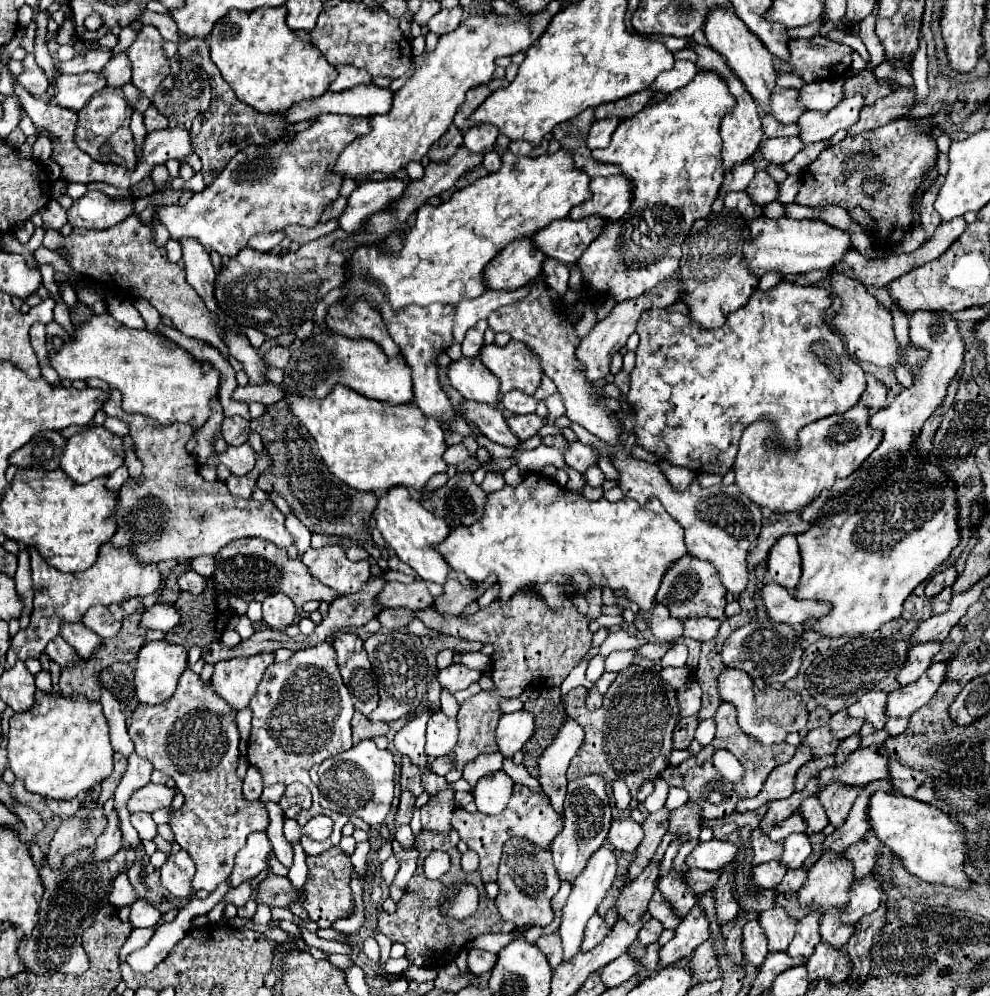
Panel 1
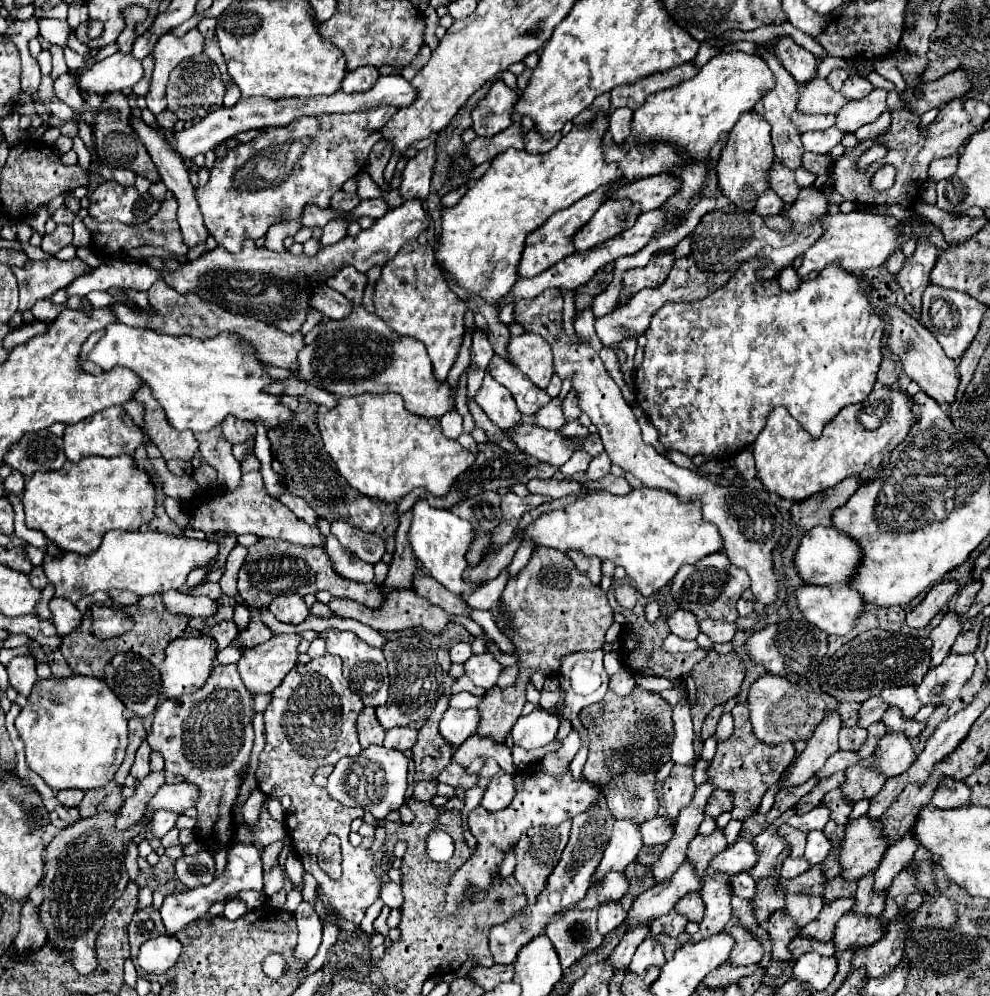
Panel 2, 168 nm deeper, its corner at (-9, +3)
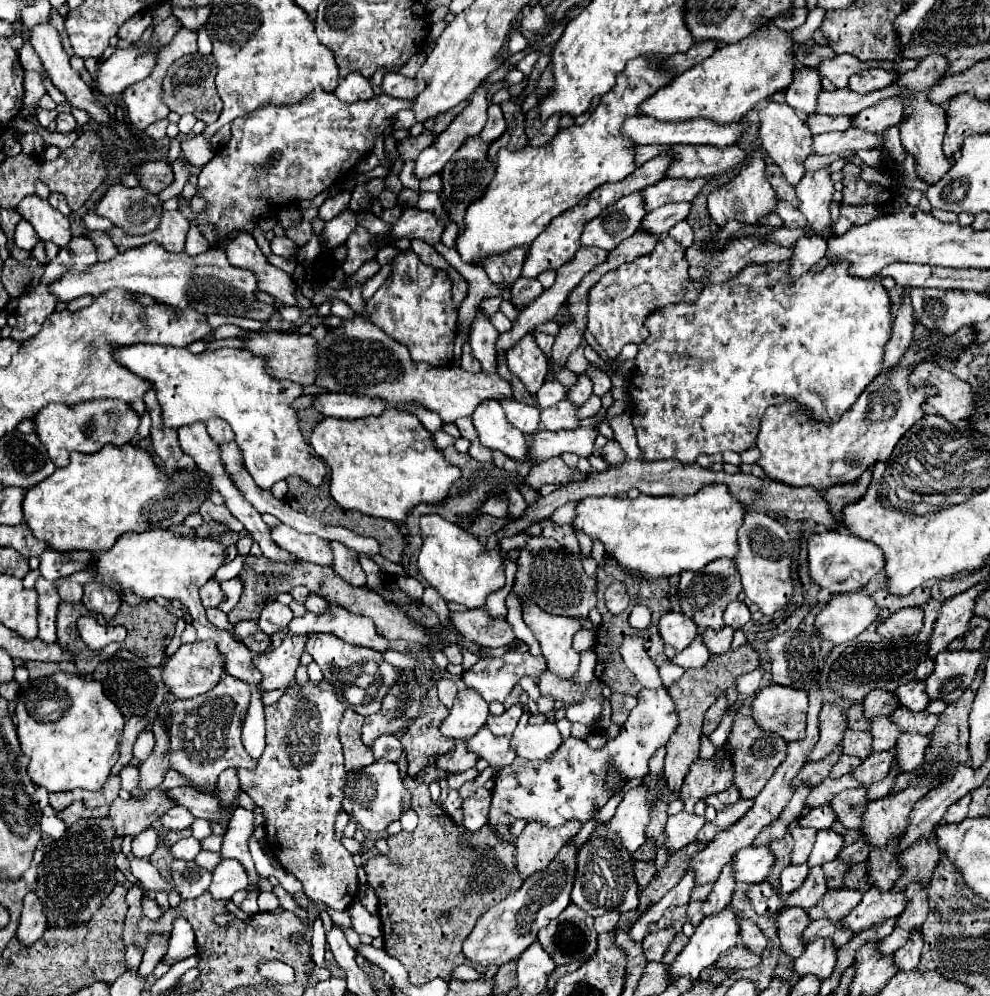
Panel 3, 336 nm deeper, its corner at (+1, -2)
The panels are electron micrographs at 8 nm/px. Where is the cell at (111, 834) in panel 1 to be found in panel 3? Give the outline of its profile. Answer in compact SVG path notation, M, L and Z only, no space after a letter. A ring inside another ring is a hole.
M157 719L153 723L153 733L155 733L155 749L153 753L149 755L149 759L139 767L139 773L141 773L141 781L139 781L139 787L137 791L131 791L133 797L141 797L143 793L151 791L151 789L157 789L161 785L161 779L167 771L167 765L169 765L169 757L167 757L167 749L169 749L169 737L167 737L167 727L165 727L165 721Z

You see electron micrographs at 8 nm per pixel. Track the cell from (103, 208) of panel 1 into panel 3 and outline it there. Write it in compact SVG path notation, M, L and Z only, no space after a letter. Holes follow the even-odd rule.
M121 183L109 185L103 197L95 203L95 213L121 227L127 235L143 235L159 223L161 201L157 195L135 187L127 189Z

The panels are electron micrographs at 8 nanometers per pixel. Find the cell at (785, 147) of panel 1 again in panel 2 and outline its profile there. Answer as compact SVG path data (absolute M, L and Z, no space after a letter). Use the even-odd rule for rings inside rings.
M831 126L831 128L821 130L821 132L805 132L805 134L801 136L801 140L803 140L805 150L809 150L809 152L829 154L829 152L833 150L833 146L841 144L841 140L843 140L845 134L847 134L847 132L839 130L837 126Z

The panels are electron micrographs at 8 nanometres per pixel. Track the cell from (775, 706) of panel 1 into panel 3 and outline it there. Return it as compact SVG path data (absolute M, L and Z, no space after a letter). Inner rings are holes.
M777 683L763 687L751 703L751 717L761 729L781 735L787 743L801 741L805 739L807 693Z

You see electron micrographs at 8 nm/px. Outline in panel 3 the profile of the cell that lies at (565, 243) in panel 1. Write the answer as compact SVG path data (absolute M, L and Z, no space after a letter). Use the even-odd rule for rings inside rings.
M641 193L625 195L585 225L581 235L581 247L599 247L611 251L639 229L643 217L645 209Z

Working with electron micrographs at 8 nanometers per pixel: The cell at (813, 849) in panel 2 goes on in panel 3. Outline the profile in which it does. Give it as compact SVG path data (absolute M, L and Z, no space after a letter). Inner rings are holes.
M831 829L817 831L817 839L815 839L813 851L811 851L809 861L807 861L809 867L817 867L817 865L823 865L827 861L833 861L837 857L837 853L841 851L841 847L843 847L841 835L837 835Z

